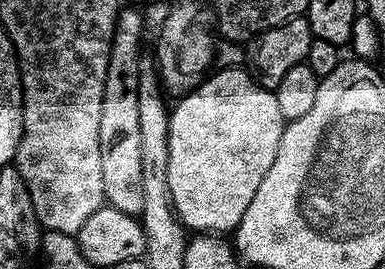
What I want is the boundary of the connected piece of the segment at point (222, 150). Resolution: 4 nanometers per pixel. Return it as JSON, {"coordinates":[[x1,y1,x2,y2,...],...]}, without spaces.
{"coordinates":[[223,66,216,71,203,78,194,90,181,96,175,102,178,104,173,104,168,125,170,204,187,232,205,233,210,237,225,236,225,231,226,234,233,232,244,217,252,197,256,197,256,189,260,189,260,181,264,181,264,173,268,173,272,161,276,161,280,137,287,125,280,113,280,105,276,105,273,90,260,86,249,70,241,66]]}

